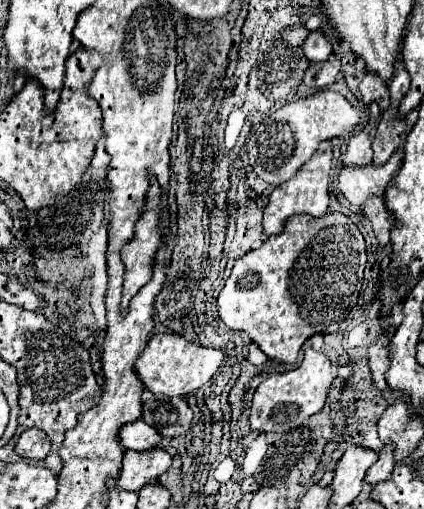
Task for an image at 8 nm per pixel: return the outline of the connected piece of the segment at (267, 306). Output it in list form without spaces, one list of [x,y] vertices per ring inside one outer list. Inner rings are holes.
[[[329,212],[321,218],[293,216],[285,222],[279,236],[269,236],[261,248],[241,256],[227,278],[217,306],[219,316],[231,330],[243,330],[273,360],[293,364],[307,338],[313,334],[329,334],[339,328],[347,314],[355,308],[365,270],[365,240],[359,228],[341,212]]]

